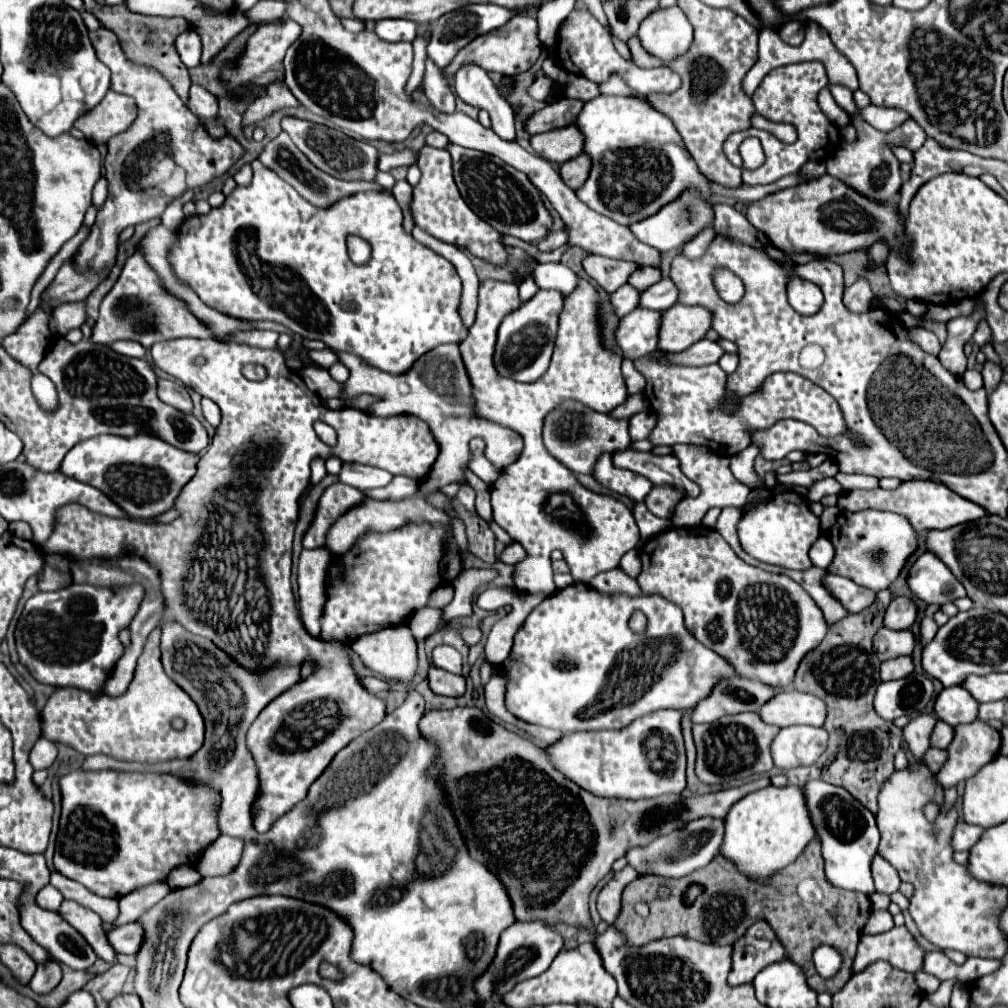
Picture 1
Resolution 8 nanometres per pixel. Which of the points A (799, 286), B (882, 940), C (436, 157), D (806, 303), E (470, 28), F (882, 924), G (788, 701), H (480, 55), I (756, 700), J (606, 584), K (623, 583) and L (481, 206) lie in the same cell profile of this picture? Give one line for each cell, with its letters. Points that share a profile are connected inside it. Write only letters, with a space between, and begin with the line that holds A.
A D
B
C
E
F
G
H
I
J K
L

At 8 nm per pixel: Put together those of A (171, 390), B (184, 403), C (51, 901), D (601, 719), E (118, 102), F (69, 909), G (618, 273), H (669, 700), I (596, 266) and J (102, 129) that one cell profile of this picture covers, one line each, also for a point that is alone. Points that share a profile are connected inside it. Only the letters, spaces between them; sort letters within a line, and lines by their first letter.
A B
C
D H
E J
F
G I

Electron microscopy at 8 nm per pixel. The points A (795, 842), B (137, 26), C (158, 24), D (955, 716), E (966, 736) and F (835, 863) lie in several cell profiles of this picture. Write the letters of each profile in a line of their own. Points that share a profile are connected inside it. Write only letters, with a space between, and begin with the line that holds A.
A
B C
D
E
F

